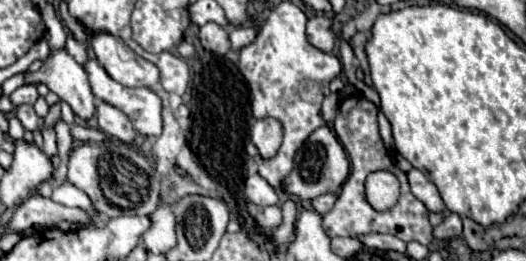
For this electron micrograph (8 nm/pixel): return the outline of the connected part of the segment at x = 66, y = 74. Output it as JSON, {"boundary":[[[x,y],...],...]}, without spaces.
{"boundary":[[[65,47],[51,51],[37,73],[25,75],[25,83],[45,83],[61,101],[71,105],[75,115],[85,121],[95,113],[95,95],[87,81],[87,73],[65,51]]]}

